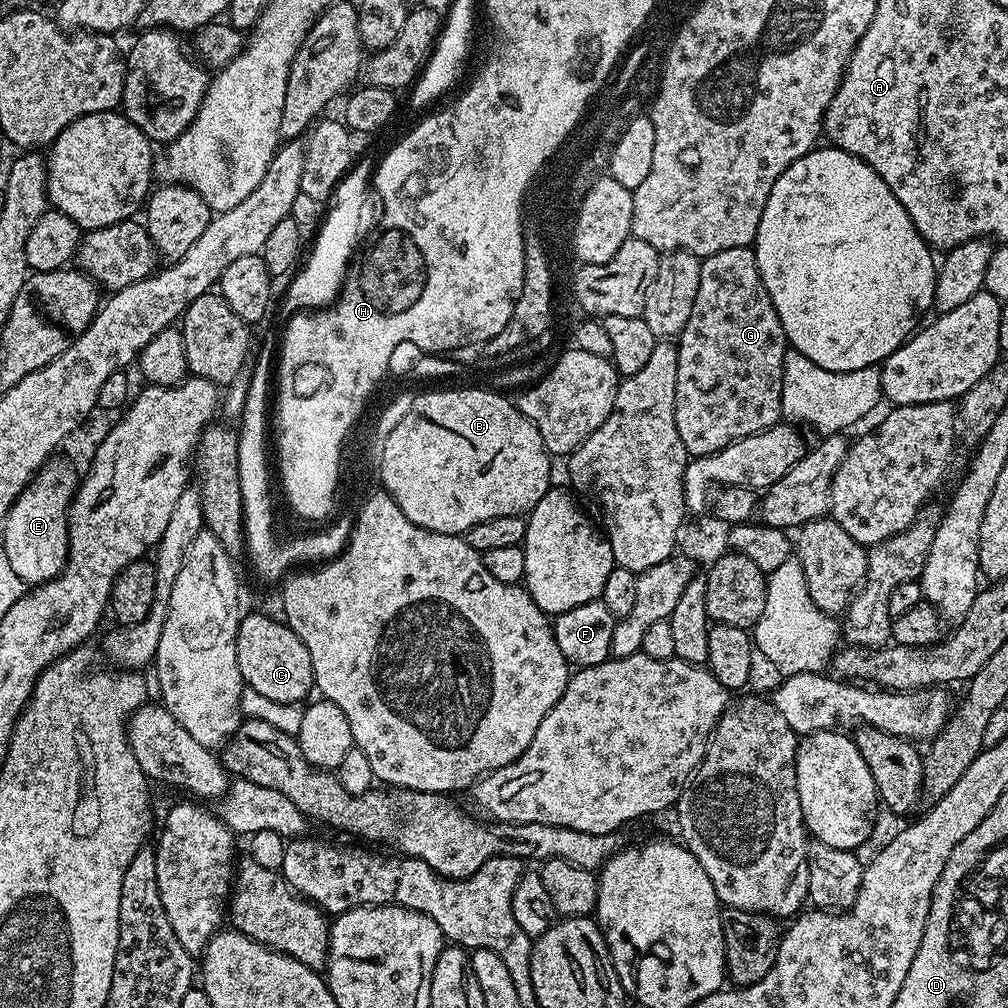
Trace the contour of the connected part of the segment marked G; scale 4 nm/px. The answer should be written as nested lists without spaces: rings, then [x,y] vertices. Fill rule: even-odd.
[[[751,247],[731,248],[703,257],[700,265],[698,298],[694,298],[694,310],[690,310],[690,318],[676,344],[676,425],[692,458],[722,451],[736,440],[777,427],[782,420],[784,359],[790,345],[760,277],[756,258],[757,253]]]

